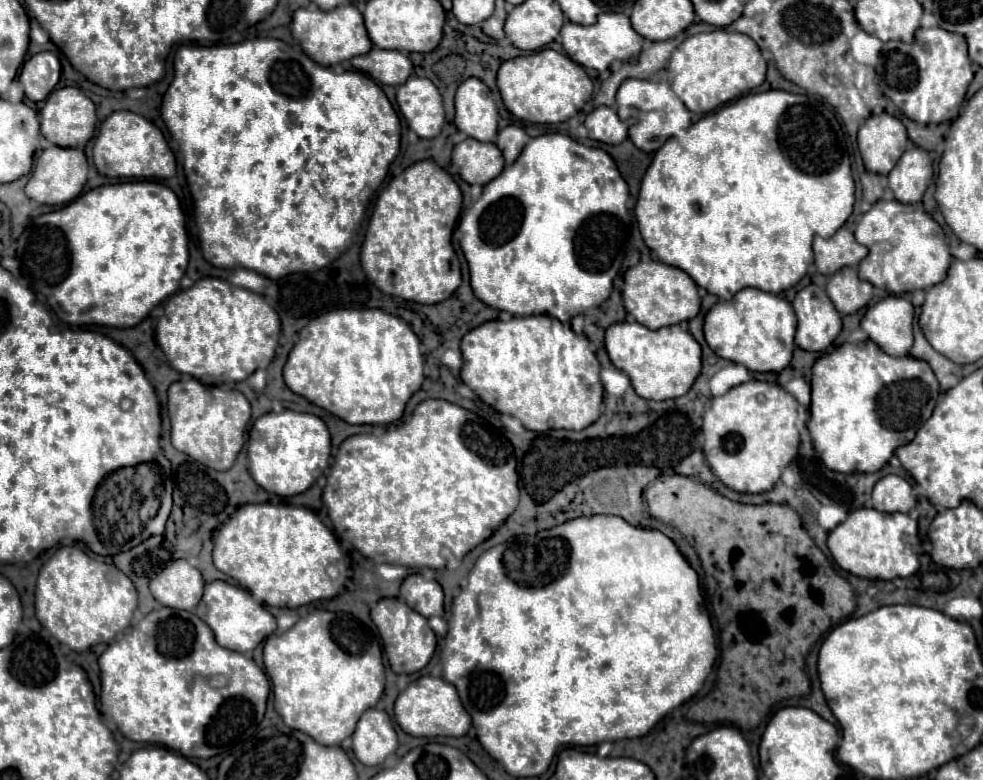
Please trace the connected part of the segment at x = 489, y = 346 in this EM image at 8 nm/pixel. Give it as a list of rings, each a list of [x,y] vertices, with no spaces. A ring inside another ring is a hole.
[[[514,316],[508,322],[490,320],[470,330],[462,338],[460,350],[464,358],[460,378],[464,384],[468,384],[480,396],[480,400],[490,404],[494,410],[518,418],[528,430],[584,430],[600,416],[604,396],[600,364],[590,348],[588,338],[584,334],[572,332],[570,323],[566,326],[550,316]]]

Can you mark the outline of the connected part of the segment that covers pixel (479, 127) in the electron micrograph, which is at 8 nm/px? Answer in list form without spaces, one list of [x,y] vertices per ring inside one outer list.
[[[468,78],[458,86],[455,110],[455,125],[470,138],[490,142],[496,136],[498,110],[488,86],[478,78]]]

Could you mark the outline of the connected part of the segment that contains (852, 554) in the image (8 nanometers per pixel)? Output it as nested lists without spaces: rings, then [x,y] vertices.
[[[858,508],[848,514],[848,518],[838,524],[828,534],[828,550],[834,563],[842,570],[869,580],[892,580],[892,578],[906,578],[918,571],[918,556],[922,554],[918,536],[918,523],[908,514],[886,514],[874,508]]]

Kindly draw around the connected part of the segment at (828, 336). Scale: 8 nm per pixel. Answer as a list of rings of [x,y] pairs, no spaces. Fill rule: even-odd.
[[[810,284],[802,288],[792,308],[798,318],[796,326],[796,344],[808,352],[822,352],[826,350],[834,338],[842,330],[842,318],[830,298],[826,298],[824,288]]]

